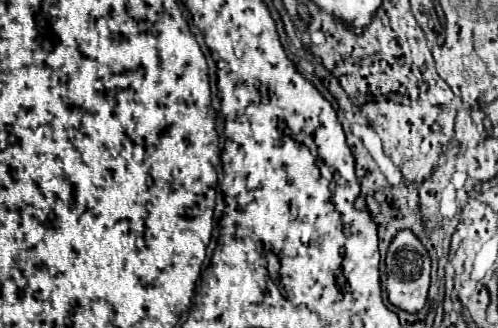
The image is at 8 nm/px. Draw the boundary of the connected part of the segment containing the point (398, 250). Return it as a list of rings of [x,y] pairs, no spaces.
[[[401,230],[387,250],[387,298],[391,304],[407,312],[419,312],[427,302],[431,274],[431,258],[425,244],[411,232]]]

